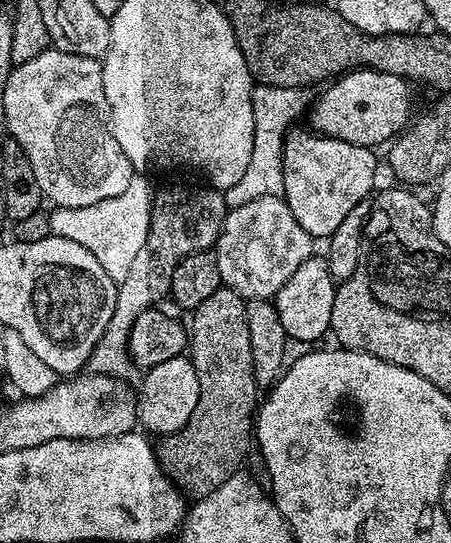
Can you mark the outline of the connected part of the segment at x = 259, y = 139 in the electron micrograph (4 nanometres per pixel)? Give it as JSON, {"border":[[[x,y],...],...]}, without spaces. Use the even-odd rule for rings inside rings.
{"border":[[[265,85],[251,88],[253,101],[253,157],[249,157],[249,169],[241,181],[225,192],[228,208],[245,205],[266,195],[282,196],[284,191],[283,143],[288,131],[296,124],[295,119],[314,104],[317,97],[314,88]]]}

